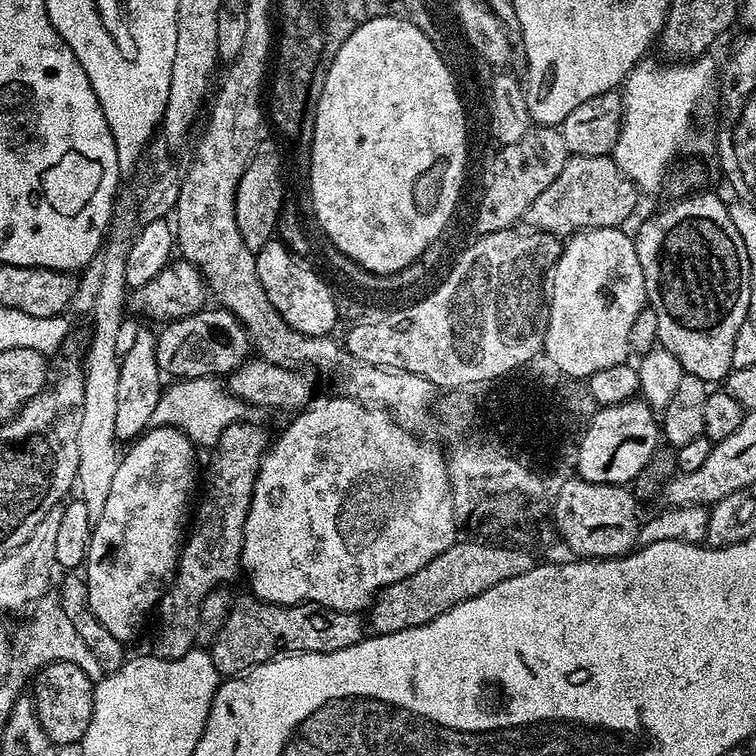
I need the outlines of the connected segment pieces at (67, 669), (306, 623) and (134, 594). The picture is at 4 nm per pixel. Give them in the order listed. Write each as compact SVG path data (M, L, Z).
M54 662L39 669L31 684L30 695L36 704L42 730L46 730L46 738L50 738L57 746L79 745L90 727L90 718L94 714L94 681L70 662Z
M251 594L237 595L232 601L232 607L226 614L226 622L222 622L222 630L218 638L210 645L212 661L219 670L221 677L231 678L242 676L251 668L257 668L267 660L275 660L285 654L301 652L337 652L354 646L365 639L366 628L361 617L354 612L339 612L333 608L322 608L319 604L268 604L258 600Z
M149 427L144 435L139 437L129 448L132 449L129 452L125 451L121 455L114 483L110 486L110 499L106 501L106 506L102 510L102 518L99 524L92 529L92 541L90 542L90 550L88 551L88 559L86 561L86 569L88 568L86 579L88 582L88 593L90 594L90 606L88 609L96 615L98 622L102 622L102 626L106 626L106 630L110 630L110 634L114 634L114 638L125 642L131 642L139 634L140 623L147 618L148 611L151 608L153 611L159 605L160 598L166 591L166 585L173 579L174 573L177 571L182 547L180 519L184 516L184 507L188 504L188 491L192 488L192 480L188 475L192 472L192 451L194 451L194 445L188 439L187 434L179 432L176 428Z

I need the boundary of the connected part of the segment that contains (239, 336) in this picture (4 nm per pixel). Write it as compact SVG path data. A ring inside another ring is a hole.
M208 306L186 318L167 321L161 328L164 329L156 332L156 357L161 373L169 372L172 378L227 377L249 359L254 348L242 322L219 306Z

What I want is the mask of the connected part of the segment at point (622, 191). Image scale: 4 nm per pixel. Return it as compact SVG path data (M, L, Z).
M569 155L562 174L528 207L527 223L541 232L553 232L561 238L588 228L615 228L636 208L638 189L616 165L611 155Z

